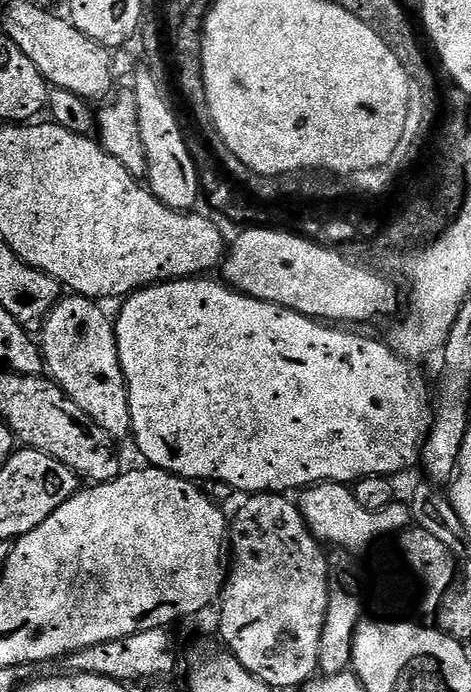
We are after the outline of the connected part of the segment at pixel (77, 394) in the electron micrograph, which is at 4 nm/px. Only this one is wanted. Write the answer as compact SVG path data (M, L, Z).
M68 294L52 307L51 312L44 317L42 329L44 333L38 336L40 351L44 354L44 367L47 375L56 381L60 389L69 396L106 434L114 438L127 437L132 431L130 418L130 402L128 401L128 384L122 374L122 366L118 358L116 345L116 330L110 316L103 312L101 305L87 296Z

